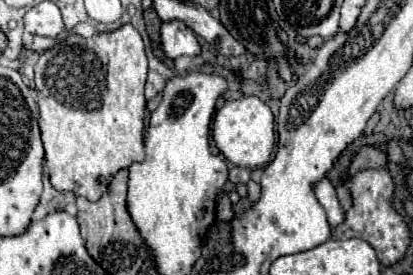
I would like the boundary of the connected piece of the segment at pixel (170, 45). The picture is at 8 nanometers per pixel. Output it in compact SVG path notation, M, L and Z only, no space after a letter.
M167 21L161 25L161 47L169 59L181 55L197 57L201 53L195 33L183 21Z

